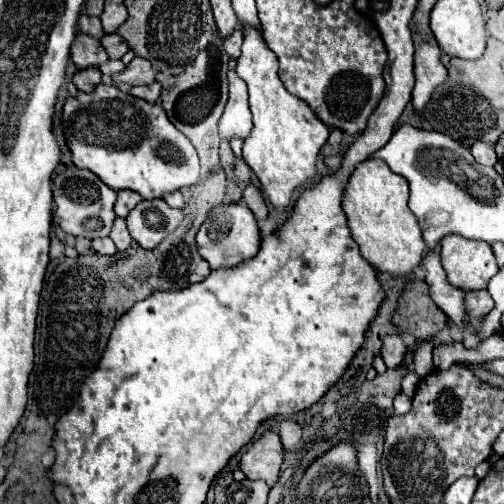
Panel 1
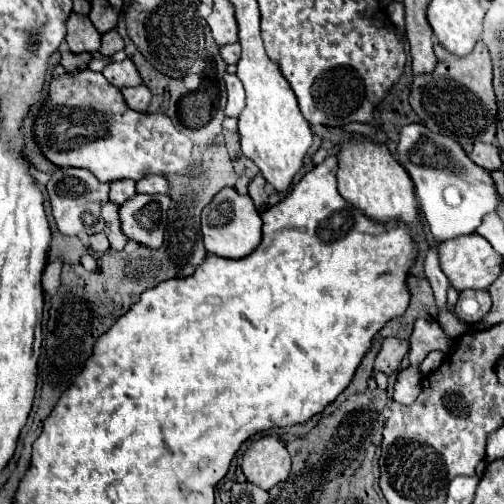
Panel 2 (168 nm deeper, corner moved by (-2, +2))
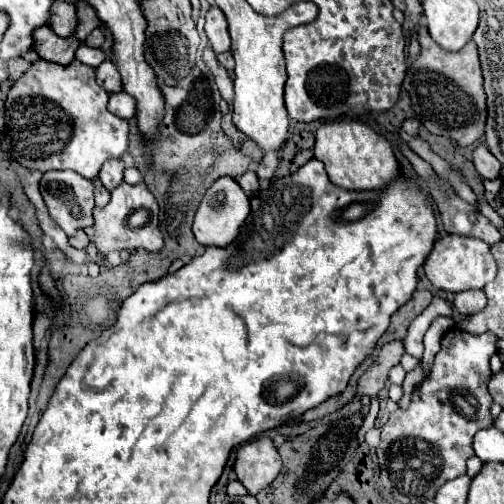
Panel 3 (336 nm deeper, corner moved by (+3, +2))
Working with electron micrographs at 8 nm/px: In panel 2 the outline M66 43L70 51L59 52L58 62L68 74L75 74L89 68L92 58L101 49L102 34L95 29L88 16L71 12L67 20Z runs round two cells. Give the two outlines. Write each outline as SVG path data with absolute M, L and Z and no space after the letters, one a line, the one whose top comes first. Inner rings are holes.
M71 12L66 25L66 43L69 44L70 52L73 54L87 52L94 56L99 52L102 34L95 29L88 16Z
M62 51L58 54L58 57L60 56L61 58L58 58L58 62L64 66L68 74L75 74L75 72L89 68L90 62L92 62L92 58L94 58L94 55L87 52L73 54L73 52L70 51Z

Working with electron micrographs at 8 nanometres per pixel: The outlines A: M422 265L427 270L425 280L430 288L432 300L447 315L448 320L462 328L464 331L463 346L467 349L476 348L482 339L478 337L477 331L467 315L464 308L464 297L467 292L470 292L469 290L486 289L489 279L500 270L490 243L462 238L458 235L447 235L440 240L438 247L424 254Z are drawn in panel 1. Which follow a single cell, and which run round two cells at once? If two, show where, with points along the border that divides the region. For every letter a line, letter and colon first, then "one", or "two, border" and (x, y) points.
A: two, border (440, 246), (439, 256), (446, 278), (453, 285), (466, 292)

